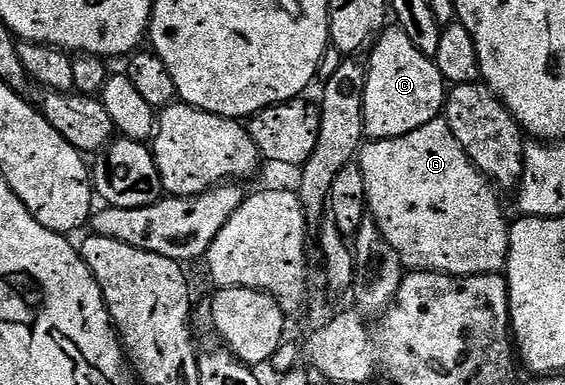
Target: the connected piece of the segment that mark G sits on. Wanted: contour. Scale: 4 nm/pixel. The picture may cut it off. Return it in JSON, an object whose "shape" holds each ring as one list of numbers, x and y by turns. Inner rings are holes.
{"shape":[[439,118,420,126,420,130,412,130,400,138,388,138,387,140,370,140,361,145,356,156,356,163,364,178,364,194,369,219,378,228,391,251,406,270,419,272,440,272,450,276,492,275,501,273,506,266,506,238,508,235,507,221,502,221,502,208,498,205,499,193,495,191,489,180,474,167,473,162,466,157,464,150,456,142,452,130,447,126,445,119]]}

